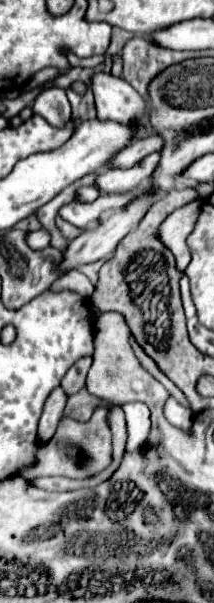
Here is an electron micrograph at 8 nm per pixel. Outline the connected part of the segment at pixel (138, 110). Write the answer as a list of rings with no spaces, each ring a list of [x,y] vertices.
[[[97,71],[91,77],[89,87],[95,95],[99,119],[103,117],[131,125],[139,117],[145,117],[145,101],[127,81],[123,81],[123,77],[113,77],[111,73]]]

